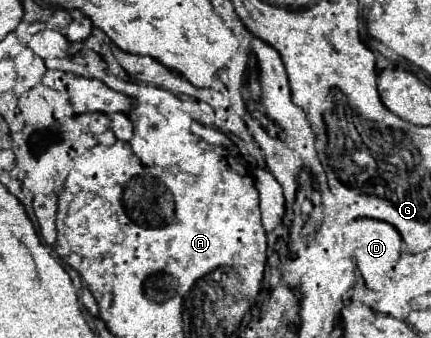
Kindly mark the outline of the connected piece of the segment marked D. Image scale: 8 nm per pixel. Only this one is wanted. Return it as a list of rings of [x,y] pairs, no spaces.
[[[365,218],[365,220],[355,220],[355,222],[347,224],[345,238],[347,238],[347,244],[353,246],[353,252],[355,252],[353,262],[355,262],[355,268],[359,270],[365,286],[373,292],[381,292],[387,282],[387,274],[395,268],[403,254],[403,242],[399,238],[399,232],[395,232],[395,228],[391,228],[391,224]]]

